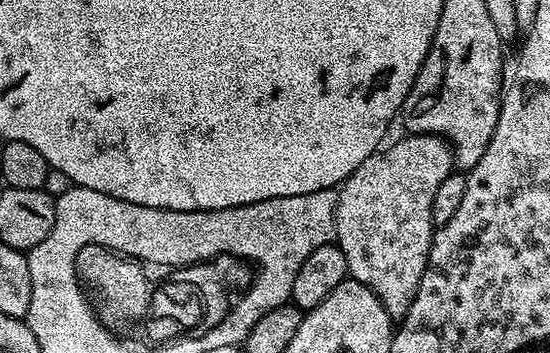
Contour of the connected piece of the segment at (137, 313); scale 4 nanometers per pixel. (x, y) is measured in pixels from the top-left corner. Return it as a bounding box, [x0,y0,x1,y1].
[75,244,150,328]

